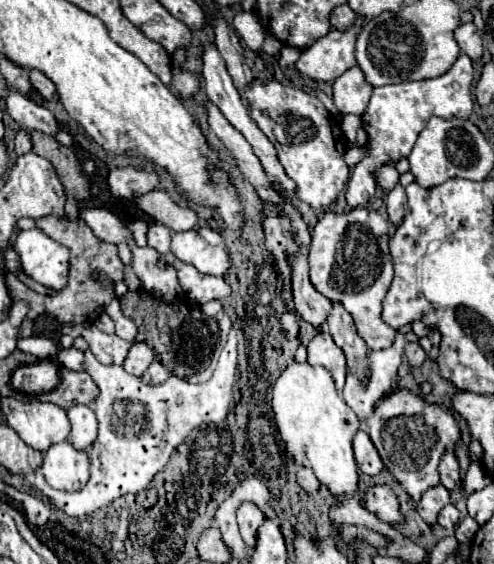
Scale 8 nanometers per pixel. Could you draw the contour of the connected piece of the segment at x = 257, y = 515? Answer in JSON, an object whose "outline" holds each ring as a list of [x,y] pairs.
{"outline":[[[250,501],[240,503],[238,511],[238,525],[240,525],[240,535],[248,547],[252,547],[252,541],[256,541],[256,529],[260,527],[260,521],[264,521],[264,513]]]}

